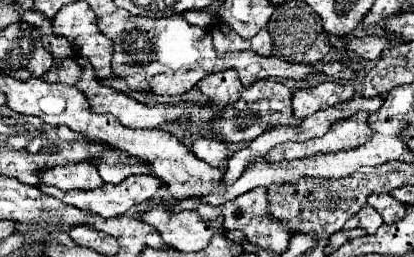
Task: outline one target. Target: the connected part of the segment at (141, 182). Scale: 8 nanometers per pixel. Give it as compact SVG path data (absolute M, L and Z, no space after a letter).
M132 175L132 177L126 177L118 185L102 185L98 189L92 189L92 191L80 191L80 189L76 189L76 191L60 191L56 187L50 187L50 185L38 185L38 189L42 193L52 195L52 197L68 203L68 205L74 205L74 207L82 209L82 211L90 211L90 213L96 213L96 215L100 215L104 219L110 219L110 217L116 217L116 215L124 215L126 211L130 211L130 207L140 205L140 203L152 199L154 193L162 185L164 183L156 175Z

